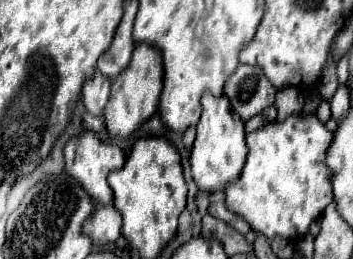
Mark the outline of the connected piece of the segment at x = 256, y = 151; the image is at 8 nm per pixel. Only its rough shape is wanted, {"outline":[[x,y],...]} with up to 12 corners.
{"outline":[[316,115],[246,135],[228,209],[300,239],[332,201]]}

